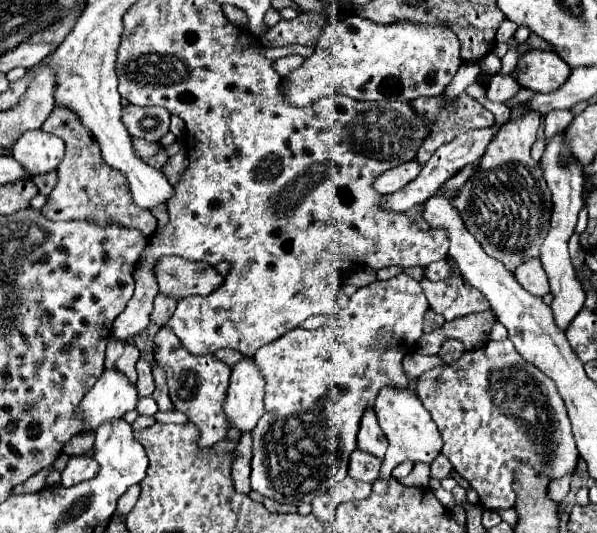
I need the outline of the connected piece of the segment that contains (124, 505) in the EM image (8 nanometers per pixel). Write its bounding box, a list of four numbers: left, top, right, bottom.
[118,485,140,515]

